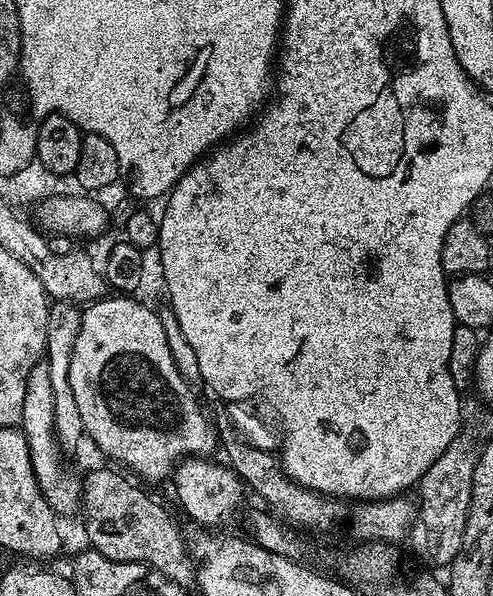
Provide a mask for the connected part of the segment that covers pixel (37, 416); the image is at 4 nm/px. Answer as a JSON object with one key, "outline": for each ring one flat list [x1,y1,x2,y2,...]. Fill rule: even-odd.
{"outline":[[46,361,38,362,25,384,25,404,21,408,21,431,28,442,29,457,32,460,40,492,55,513,78,515,83,501,83,478,67,467,65,451,55,439,55,417,53,416,53,384,49,384,49,368]]}

